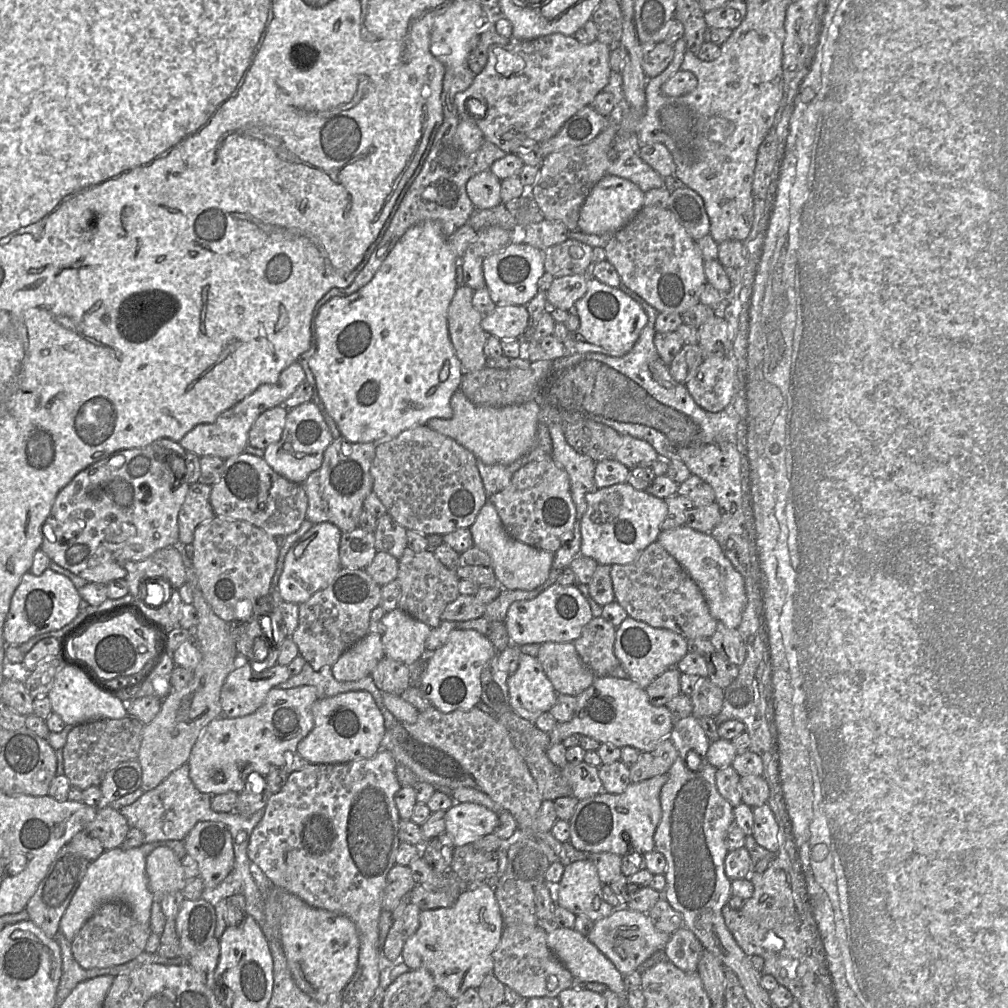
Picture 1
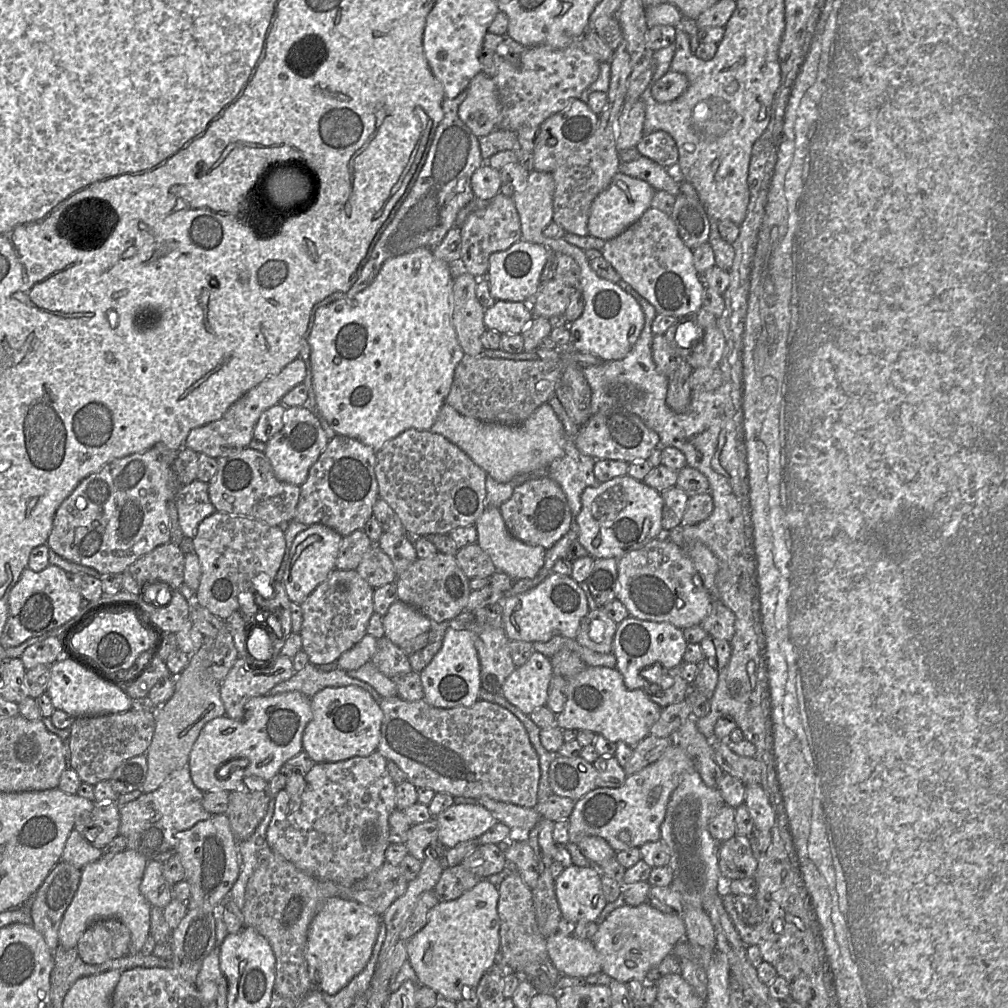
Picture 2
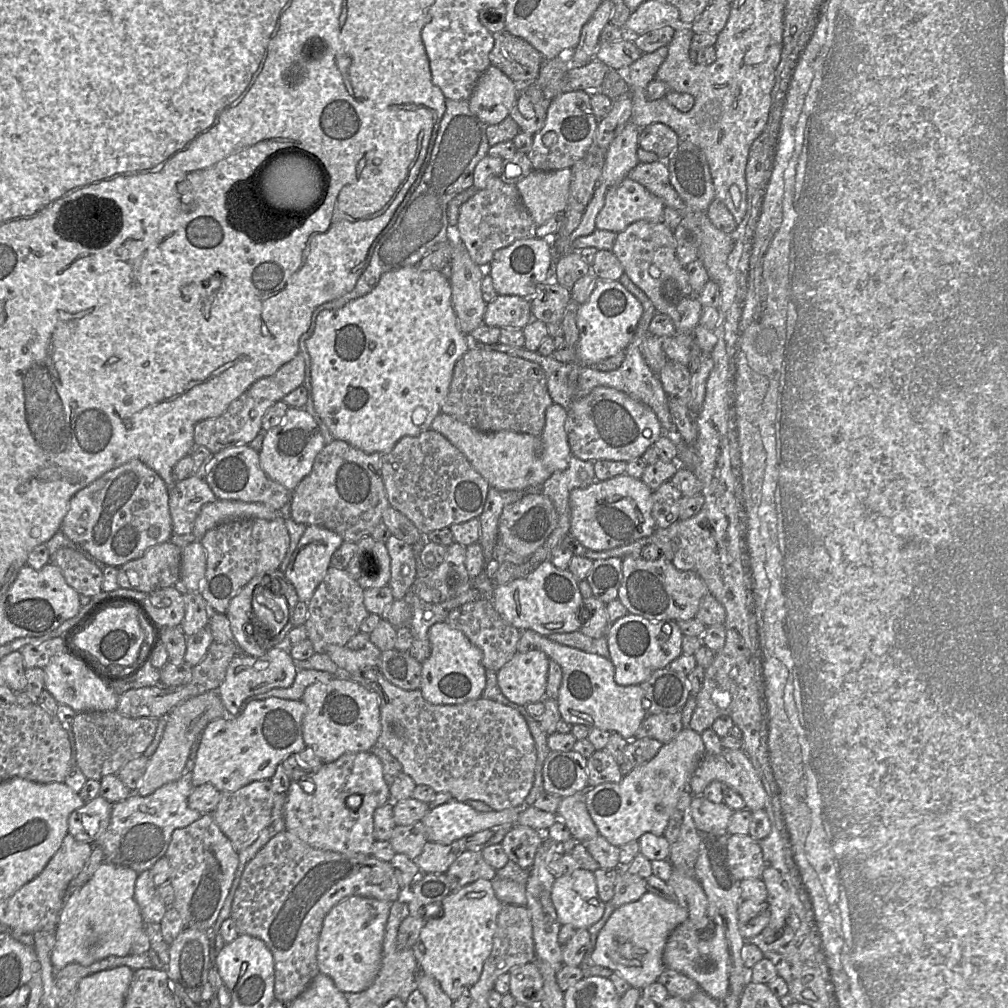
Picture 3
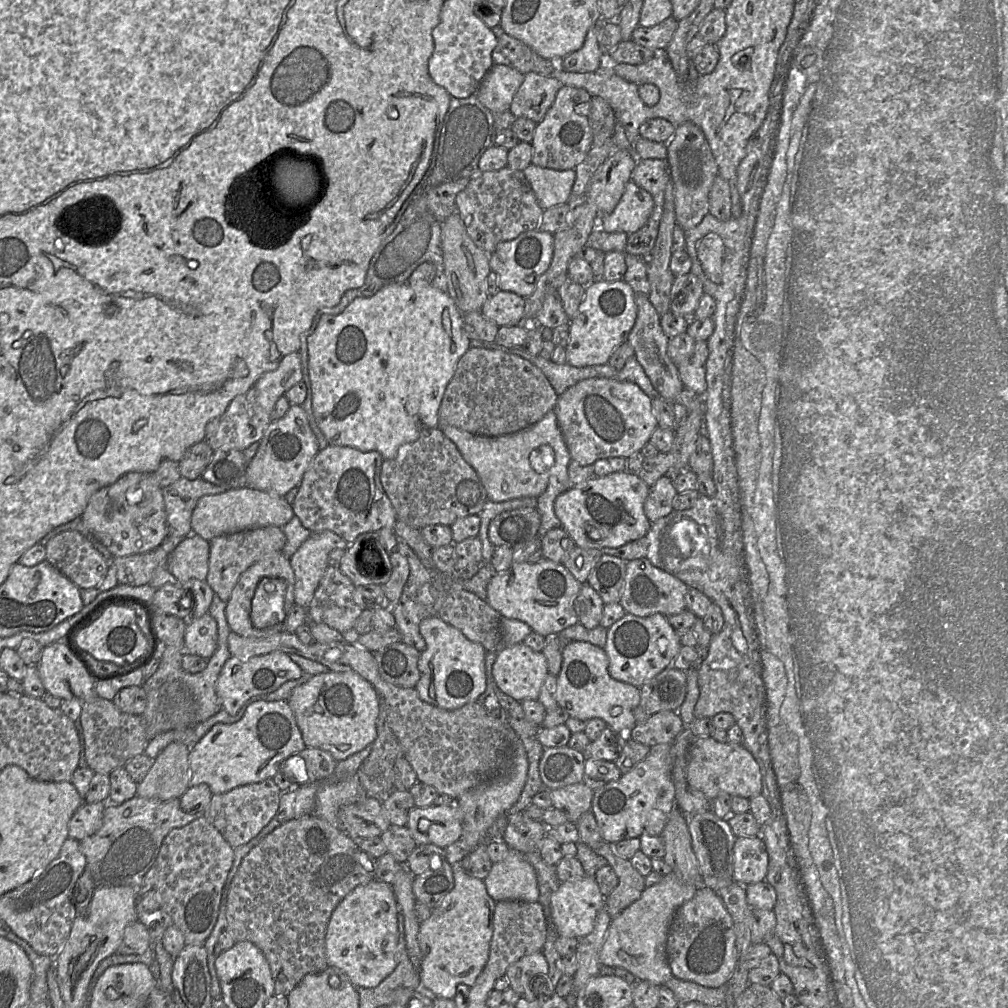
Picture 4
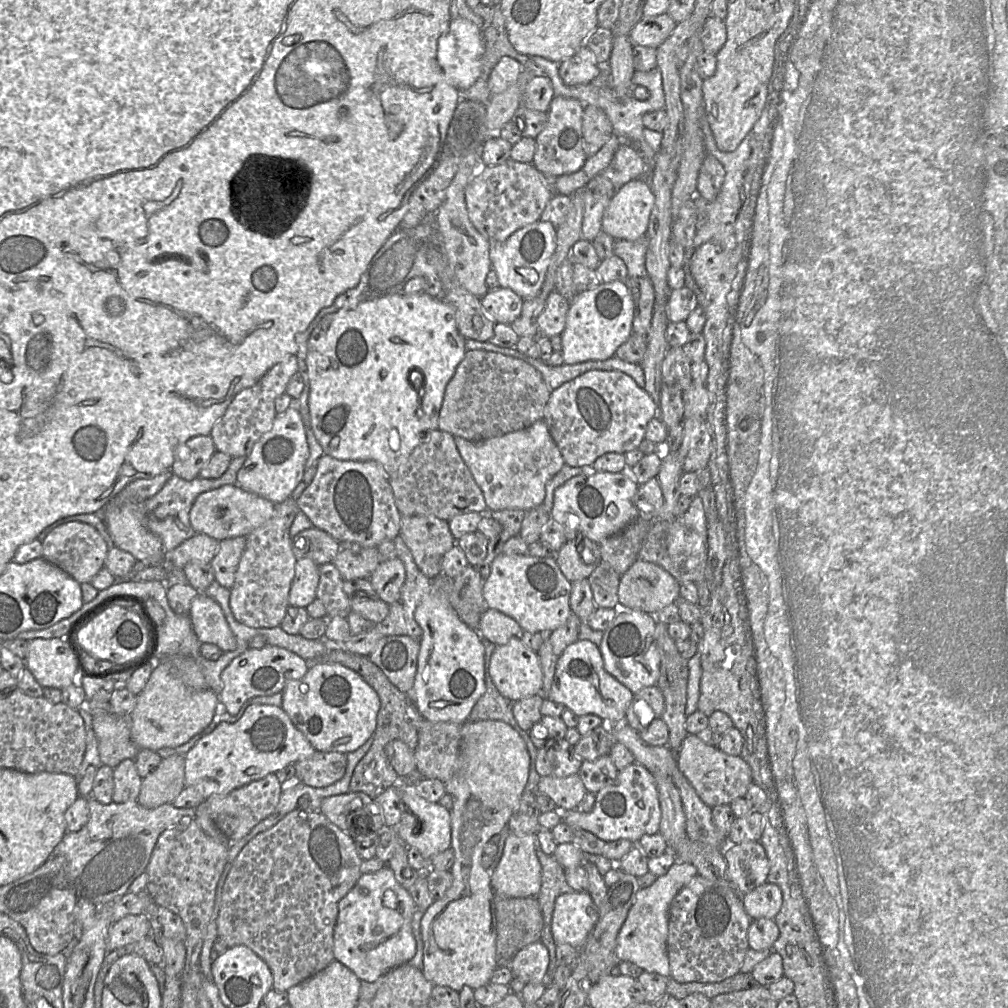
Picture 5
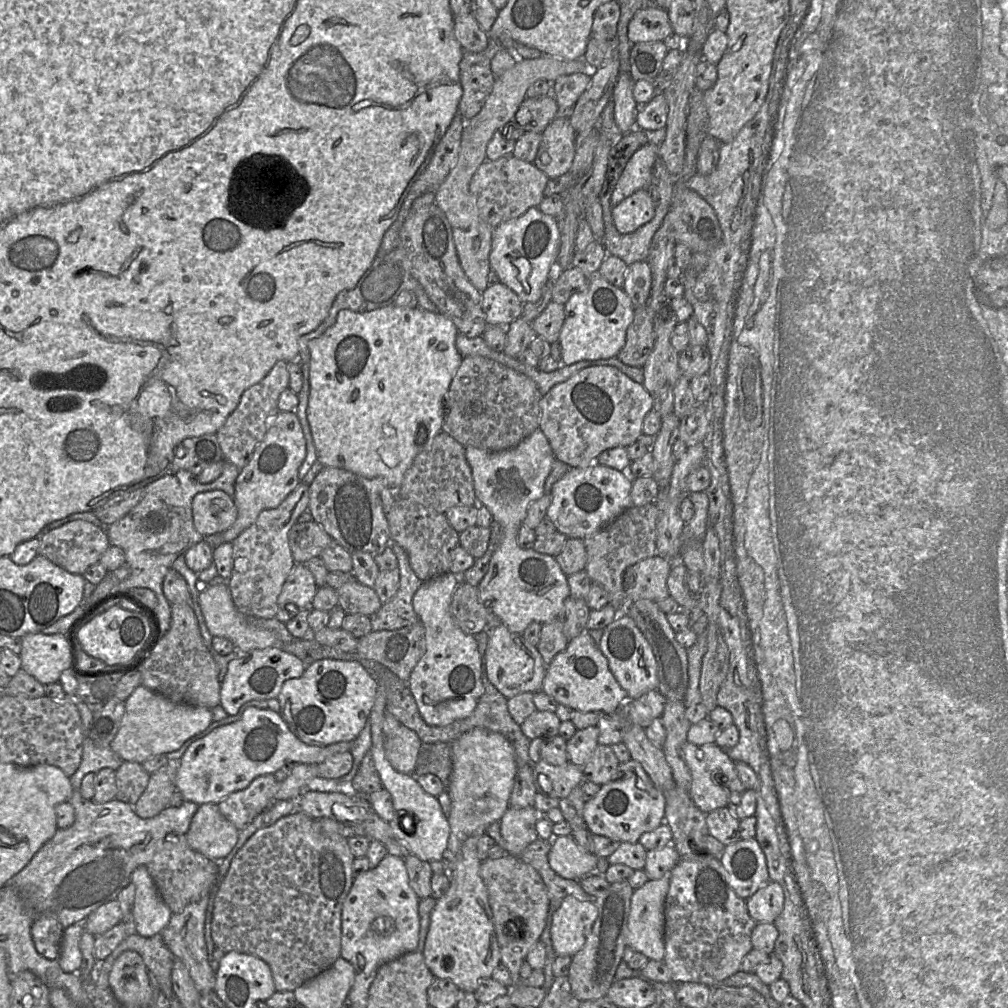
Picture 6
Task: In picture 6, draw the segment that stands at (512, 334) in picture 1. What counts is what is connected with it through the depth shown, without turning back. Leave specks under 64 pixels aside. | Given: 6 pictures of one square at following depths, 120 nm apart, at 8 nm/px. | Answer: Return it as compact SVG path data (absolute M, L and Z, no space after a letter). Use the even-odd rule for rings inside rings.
M500 282L487 286L481 298L488 325L508 327L521 316L524 304L515 292Z

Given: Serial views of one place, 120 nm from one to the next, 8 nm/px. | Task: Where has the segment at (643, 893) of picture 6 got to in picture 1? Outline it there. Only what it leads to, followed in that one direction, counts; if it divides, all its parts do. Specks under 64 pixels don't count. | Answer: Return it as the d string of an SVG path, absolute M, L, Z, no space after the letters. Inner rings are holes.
M627 907L615 908L611 915L594 922L593 929L587 936L623 976L635 971L654 952L664 950L670 937L671 934L662 932L653 925L648 914Z

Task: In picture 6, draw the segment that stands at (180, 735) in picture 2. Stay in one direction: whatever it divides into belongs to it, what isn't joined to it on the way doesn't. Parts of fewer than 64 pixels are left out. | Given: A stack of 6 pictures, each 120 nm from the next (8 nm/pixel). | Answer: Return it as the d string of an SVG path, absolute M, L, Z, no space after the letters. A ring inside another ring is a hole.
M171 762L151 774L147 787L132 806L134 813L142 819L148 819L169 807L170 798L176 790L176 775L177 763Z

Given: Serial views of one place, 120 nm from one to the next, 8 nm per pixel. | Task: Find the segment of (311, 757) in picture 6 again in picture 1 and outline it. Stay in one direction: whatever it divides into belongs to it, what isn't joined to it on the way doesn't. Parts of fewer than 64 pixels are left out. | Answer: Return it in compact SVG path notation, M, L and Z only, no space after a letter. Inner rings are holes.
M311 685L290 689L274 687L254 713L237 718L222 715L212 720L198 736L187 762L194 786L210 796L229 791L240 793L251 772L266 777L272 767L284 767L288 757L298 753L298 743L314 726L312 705L317 699L317 690ZM218 771L224 774L221 782L214 780Z

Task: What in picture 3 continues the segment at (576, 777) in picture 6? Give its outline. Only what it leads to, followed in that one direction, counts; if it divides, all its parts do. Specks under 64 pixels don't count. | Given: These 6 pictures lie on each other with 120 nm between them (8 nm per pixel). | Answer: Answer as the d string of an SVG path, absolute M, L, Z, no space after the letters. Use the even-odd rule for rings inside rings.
M583 792L563 797L557 816L566 824L571 836L578 842L586 842L599 835L597 826L587 810Z

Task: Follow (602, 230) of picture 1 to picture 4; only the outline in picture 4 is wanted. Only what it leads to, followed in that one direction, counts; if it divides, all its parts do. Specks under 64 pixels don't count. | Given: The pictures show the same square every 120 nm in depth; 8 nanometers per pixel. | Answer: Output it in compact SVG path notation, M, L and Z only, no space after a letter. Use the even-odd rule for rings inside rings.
M628 181L614 210L598 217L598 227L607 233L632 234L646 224L653 207L651 194L638 187L633 181Z

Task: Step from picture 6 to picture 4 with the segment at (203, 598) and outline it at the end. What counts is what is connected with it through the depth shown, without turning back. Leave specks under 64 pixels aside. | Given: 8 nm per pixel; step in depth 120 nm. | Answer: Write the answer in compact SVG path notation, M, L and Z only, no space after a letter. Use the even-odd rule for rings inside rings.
M206 613L200 618L187 620L184 634L186 652L209 659L217 648L217 622Z

